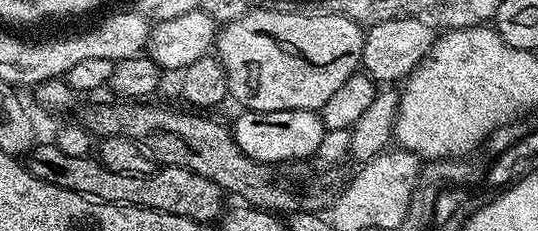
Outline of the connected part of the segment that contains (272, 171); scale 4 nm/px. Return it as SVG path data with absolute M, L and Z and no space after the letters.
M115 102L98 106L84 119L91 135L109 136L120 134L133 138L139 143L145 144L155 155L160 156L162 166L179 166L188 168L208 180L212 180L227 195L235 194L235 199L241 200L245 205L254 206L258 210L271 212L293 212L295 210L313 211L314 206L322 198L322 182L314 178L309 170L309 165L302 162L253 162L240 147L234 142L234 135L229 129L226 130L218 122L210 118L201 118L201 113L181 114L178 110L165 110L162 106L150 106L154 104L141 104L138 102Z

